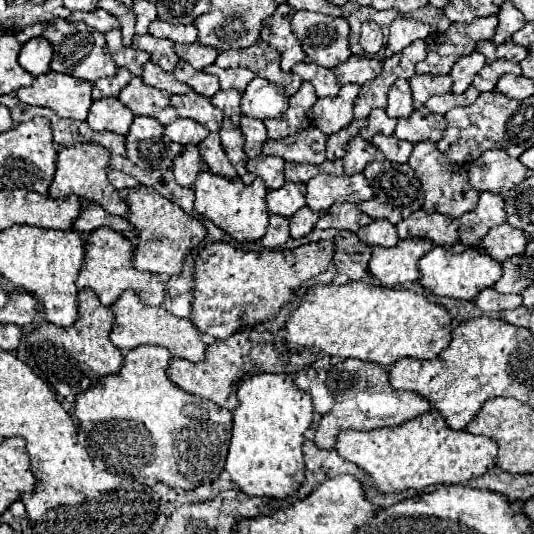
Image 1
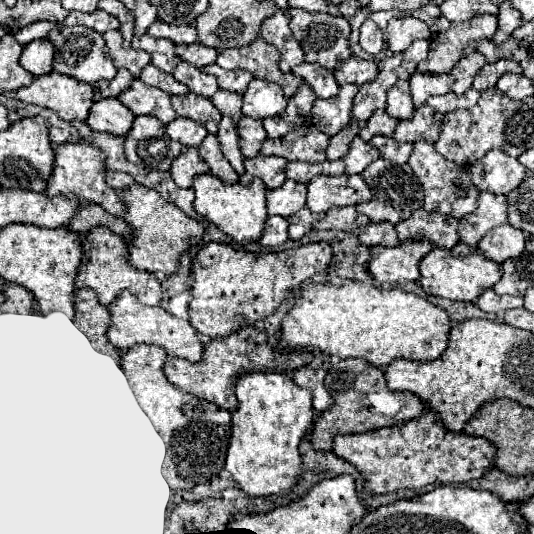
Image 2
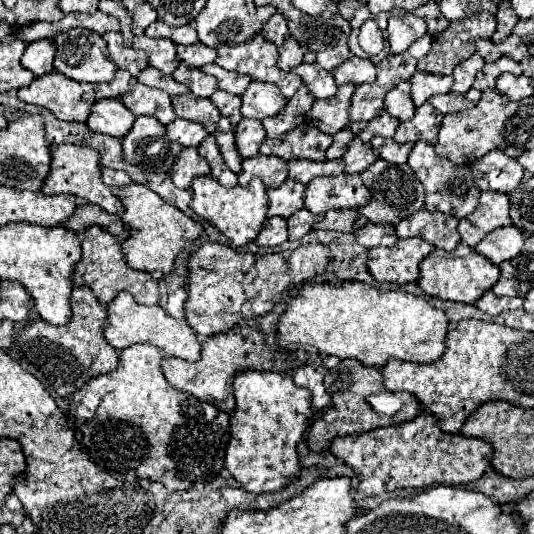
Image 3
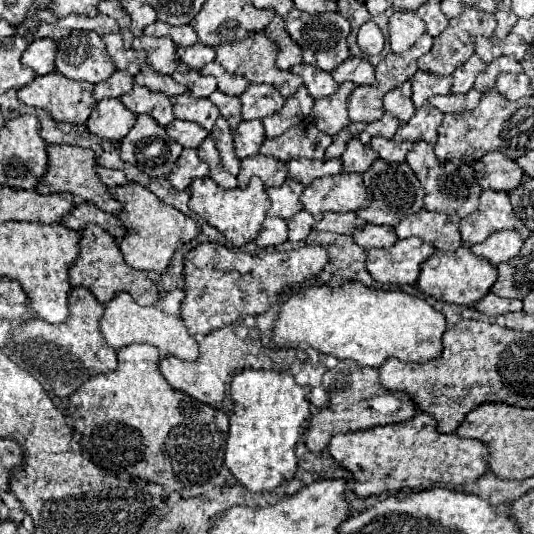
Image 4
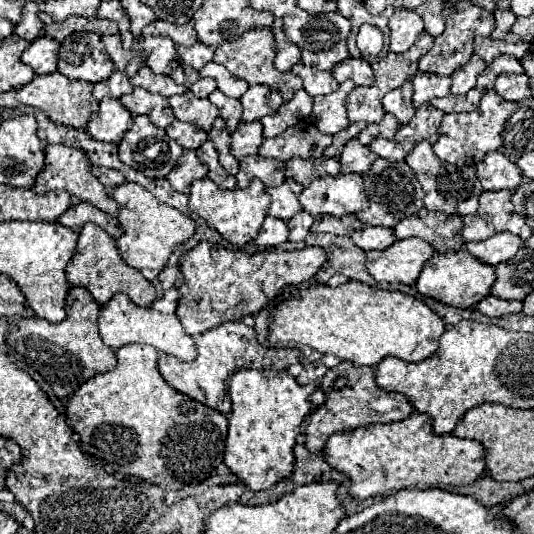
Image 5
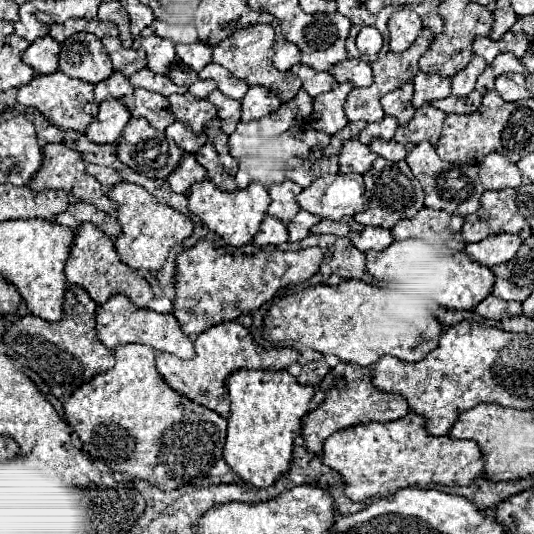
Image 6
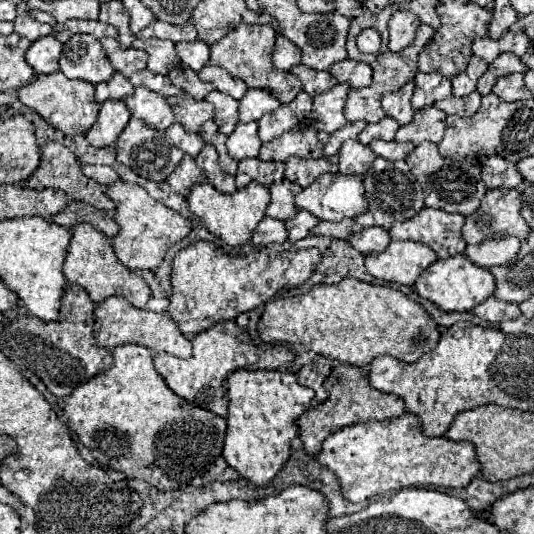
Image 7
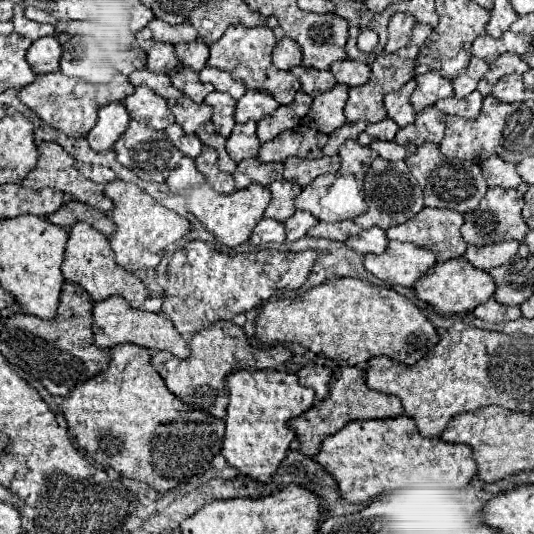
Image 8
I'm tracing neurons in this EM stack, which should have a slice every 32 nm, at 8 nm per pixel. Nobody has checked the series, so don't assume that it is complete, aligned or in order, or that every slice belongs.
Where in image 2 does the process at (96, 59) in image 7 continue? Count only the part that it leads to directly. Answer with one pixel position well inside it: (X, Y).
(80, 54)

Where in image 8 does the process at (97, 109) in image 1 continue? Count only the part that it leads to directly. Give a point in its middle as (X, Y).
(114, 119)

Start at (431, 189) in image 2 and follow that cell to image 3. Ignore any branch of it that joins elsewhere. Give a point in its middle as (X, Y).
(449, 188)

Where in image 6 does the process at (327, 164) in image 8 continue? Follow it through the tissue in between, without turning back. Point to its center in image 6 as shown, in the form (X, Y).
(304, 171)

